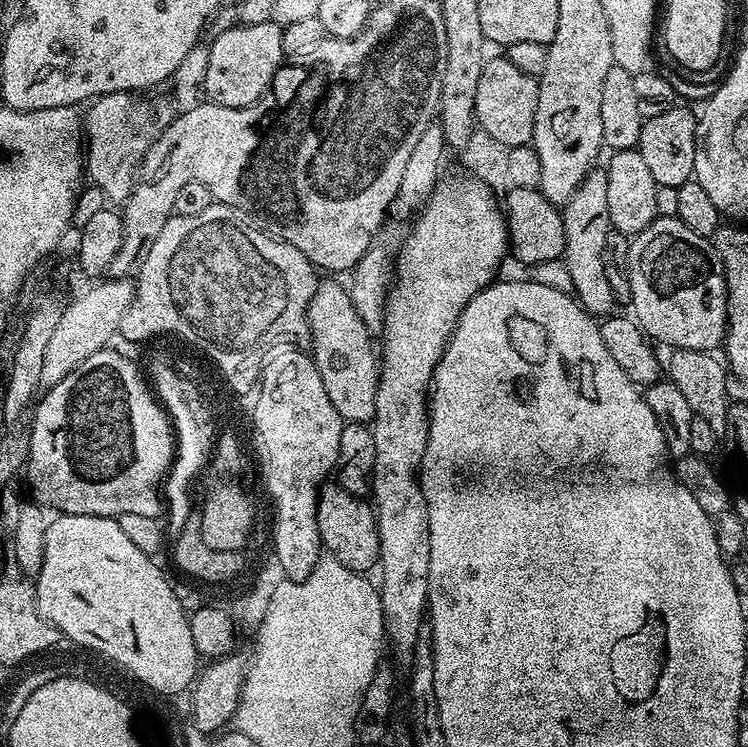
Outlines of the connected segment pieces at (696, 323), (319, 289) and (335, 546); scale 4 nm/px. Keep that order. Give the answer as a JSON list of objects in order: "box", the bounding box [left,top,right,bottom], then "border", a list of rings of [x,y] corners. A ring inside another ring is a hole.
[{"box":[628,218,728,352],"border":[[[657,218],[649,228],[631,237],[628,246],[628,281],[630,282],[630,294],[632,295],[630,301],[631,315],[636,323],[643,328],[645,336],[655,341],[657,345],[669,344],[669,349],[672,350],[685,348],[686,350],[698,350],[699,352],[712,352],[723,345],[724,331],[728,329],[728,287],[724,281],[724,267],[720,261],[720,255],[715,243],[709,237],[694,234],[694,230],[690,230],[690,226],[686,226],[681,220]]]},{"box":[308,278,380,424],"border":[[[324,278],[317,283],[308,307],[308,329],[312,335],[310,355],[316,364],[318,374],[322,374],[322,386],[326,386],[326,394],[330,402],[334,402],[334,410],[349,424],[368,424],[374,418],[374,402],[378,398],[380,385],[380,369],[378,367],[377,349],[372,349],[373,333],[362,322],[358,310],[352,301],[351,291],[339,284],[339,279]]]},{"box":[316,482,380,573],"border":[[[328,482],[316,500],[316,521],[320,543],[342,566],[355,572],[371,573],[380,559],[380,539],[373,505],[367,499],[346,491],[339,482]]]}]

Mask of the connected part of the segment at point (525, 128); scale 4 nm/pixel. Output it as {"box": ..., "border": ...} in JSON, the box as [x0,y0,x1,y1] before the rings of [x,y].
{"box":[474,54,538,149],"border":[[[496,54],[478,77],[478,94],[474,94],[474,110],[478,128],[490,134],[494,142],[500,142],[504,147],[511,149],[531,145],[534,134],[534,114],[538,114],[538,80],[530,74],[522,74],[514,62],[510,62],[507,55]]]}

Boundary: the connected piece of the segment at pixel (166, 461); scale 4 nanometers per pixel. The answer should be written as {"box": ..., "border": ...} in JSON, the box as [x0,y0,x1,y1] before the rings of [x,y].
{"box":[26,348,174,518],"border":[[[114,348],[90,354],[78,370],[70,370],[62,382],[39,397],[31,413],[32,433],[26,436],[28,484],[37,505],[57,508],[55,511],[65,516],[118,518],[122,514],[146,514],[146,518],[157,518],[160,508],[162,512],[162,500],[156,497],[156,487],[164,475],[169,475],[174,459],[173,424],[163,404],[150,391],[145,373]]]}

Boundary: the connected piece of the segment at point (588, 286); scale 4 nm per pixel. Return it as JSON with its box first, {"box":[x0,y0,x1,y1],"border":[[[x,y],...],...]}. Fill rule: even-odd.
{"box":[562,171,617,318],"border":[[[589,171],[578,190],[574,190],[574,194],[562,206],[566,230],[566,246],[562,259],[570,272],[572,292],[580,305],[594,318],[607,318],[613,315],[617,307],[616,295],[614,290],[610,290],[610,282],[604,269],[606,234],[614,229],[610,222],[610,202],[606,198],[606,171],[596,171]]]}

